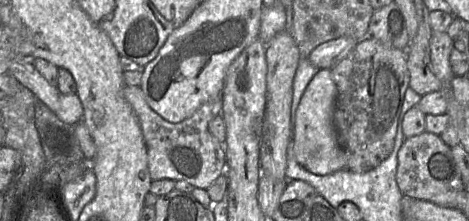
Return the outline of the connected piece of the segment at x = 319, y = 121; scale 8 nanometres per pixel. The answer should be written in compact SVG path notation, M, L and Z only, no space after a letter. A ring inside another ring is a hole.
M320 69L305 89L296 111L291 143L297 162L306 170L328 175L345 169L345 157L333 125L337 87L331 69Z

